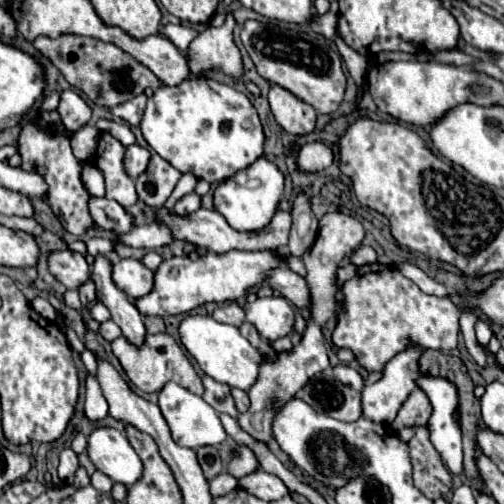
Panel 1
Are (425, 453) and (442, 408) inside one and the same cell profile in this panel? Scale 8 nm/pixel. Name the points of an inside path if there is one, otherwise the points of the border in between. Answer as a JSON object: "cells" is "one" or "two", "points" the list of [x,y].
{"cells":"two","points":[[426,426],[429,429],[431,444],[441,455],[448,471],[451,471],[451,474],[455,476]]}

